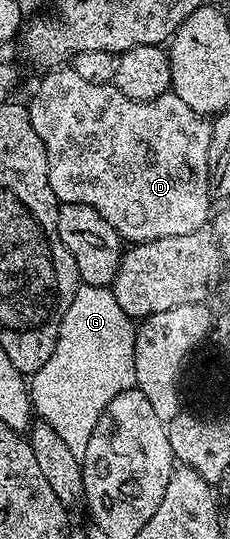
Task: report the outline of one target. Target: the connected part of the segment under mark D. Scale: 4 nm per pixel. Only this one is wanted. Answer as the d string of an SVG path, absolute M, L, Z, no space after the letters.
M60 67L42 74L39 86L35 89L31 101L26 102L27 114L33 123L33 131L41 139L41 143L47 152L47 162L49 163L49 187L53 187L55 200L60 203L85 203L85 207L93 207L106 219L120 237L127 243L138 243L141 241L152 241L153 239L166 239L169 235L189 235L189 231L197 231L213 212L211 199L213 200L213 190L209 183L209 139L211 138L211 121L206 116L193 107L177 99L177 95L170 91L162 93L152 101L138 101L129 99L117 91L114 83L98 85L89 83L89 79L81 79L73 67Z

